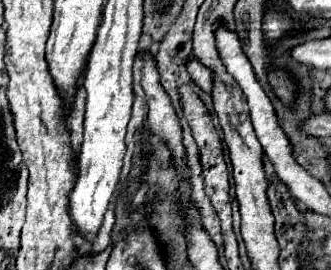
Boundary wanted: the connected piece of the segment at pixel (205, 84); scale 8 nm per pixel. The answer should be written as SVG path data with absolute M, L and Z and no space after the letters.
M195 56L187 62L187 72L191 76L191 80L207 94L211 94L211 88L213 88L213 72L211 68L207 68L205 64L201 64Z

